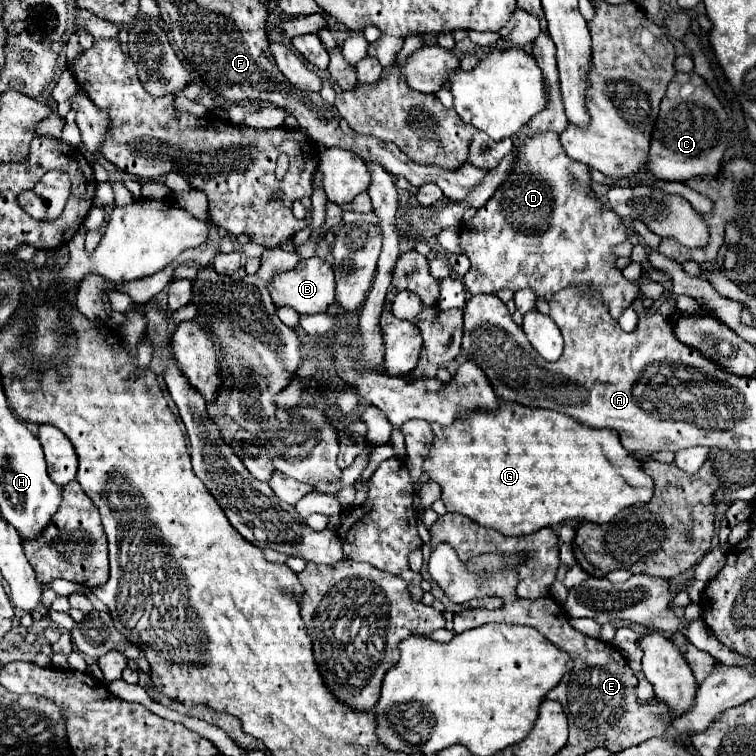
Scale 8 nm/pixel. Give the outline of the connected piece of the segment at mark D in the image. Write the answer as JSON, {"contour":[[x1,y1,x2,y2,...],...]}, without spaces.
{"contour":[[555,132,529,136,523,142,521,154,517,156,517,166,511,170,509,178,499,186,493,198,477,210,477,214,461,226,459,248,471,262,465,274,465,286,469,294,493,294,497,290,523,290,533,288,537,296,551,300,551,296,567,286,593,286,609,306,613,318,619,318,627,306,641,294,639,282,629,282,623,278,621,270,615,266,617,256,613,248,627,242,629,230,623,226,621,218,609,210,591,190,589,168,573,158,569,158]]}

